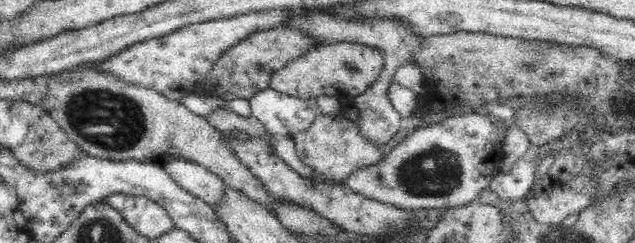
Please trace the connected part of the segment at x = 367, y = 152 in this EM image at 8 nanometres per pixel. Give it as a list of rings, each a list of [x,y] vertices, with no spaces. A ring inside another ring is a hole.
[[[342,114],[319,115],[308,131],[294,135],[292,139],[296,143],[298,158],[315,168],[318,174],[324,176],[328,182],[338,185],[346,182],[353,172],[376,164],[384,157],[386,151],[364,139],[357,125],[347,121]]]

